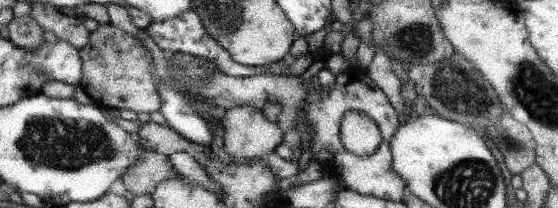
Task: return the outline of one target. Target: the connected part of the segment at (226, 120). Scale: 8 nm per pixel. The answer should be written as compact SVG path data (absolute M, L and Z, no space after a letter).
M229 108L222 111L221 118L225 128L223 148L229 156L265 156L284 142L279 124L267 120L259 108Z

